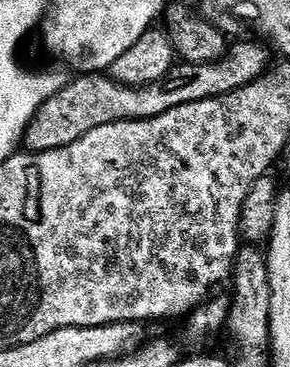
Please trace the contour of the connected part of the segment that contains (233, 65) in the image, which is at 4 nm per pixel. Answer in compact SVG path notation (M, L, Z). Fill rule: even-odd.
M239 38L228 47L227 53L212 64L176 63L163 80L140 88L125 87L107 74L79 74L72 84L64 83L58 92L44 102L23 131L21 144L28 152L48 152L69 146L97 126L109 126L130 120L157 118L177 106L202 100L212 100L241 90L272 67L273 52L266 43L255 38Z

